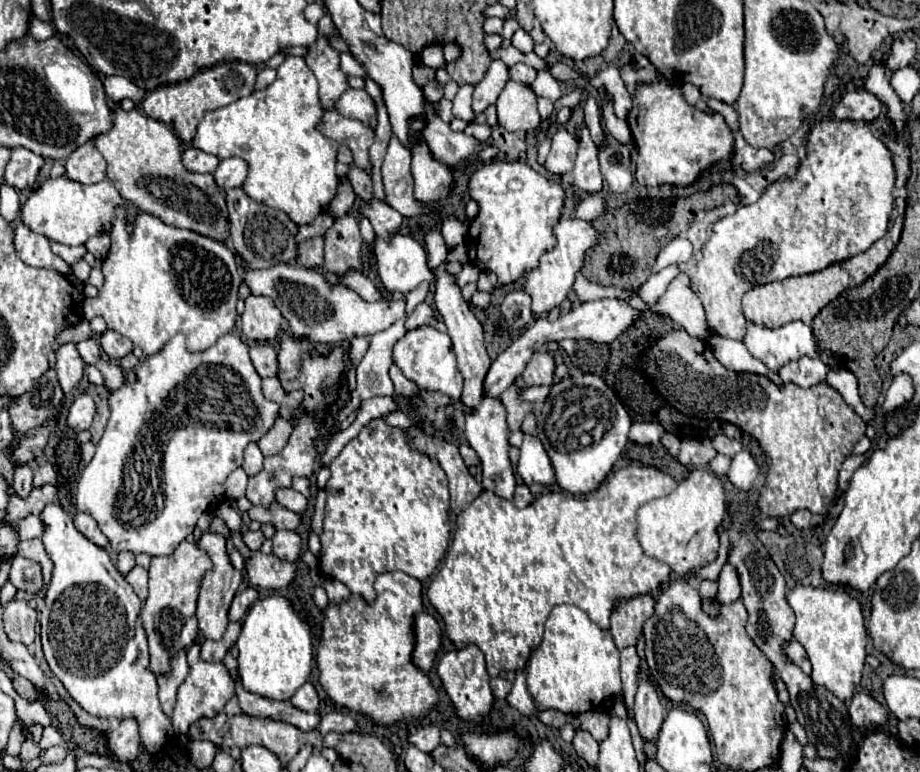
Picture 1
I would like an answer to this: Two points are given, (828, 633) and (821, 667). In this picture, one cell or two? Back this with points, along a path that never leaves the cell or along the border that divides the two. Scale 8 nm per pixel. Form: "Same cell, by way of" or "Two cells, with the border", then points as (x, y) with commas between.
Same cell, by way of (830, 650)

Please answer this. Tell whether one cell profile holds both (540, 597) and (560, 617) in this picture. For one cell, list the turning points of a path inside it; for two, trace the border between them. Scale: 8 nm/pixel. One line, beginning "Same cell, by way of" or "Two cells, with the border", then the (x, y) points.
Two cells, with the border (525, 670), (532, 653), (542, 642), (547, 618), (556, 605), (575, 605), (582, 609), (582, 611), (585, 611), (598, 627), (609, 630)

